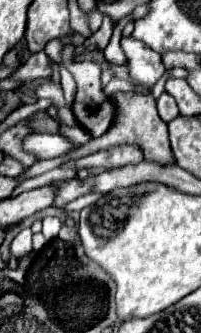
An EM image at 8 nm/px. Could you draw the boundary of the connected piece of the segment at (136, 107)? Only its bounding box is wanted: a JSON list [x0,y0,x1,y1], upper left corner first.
[25,92,175,178]

